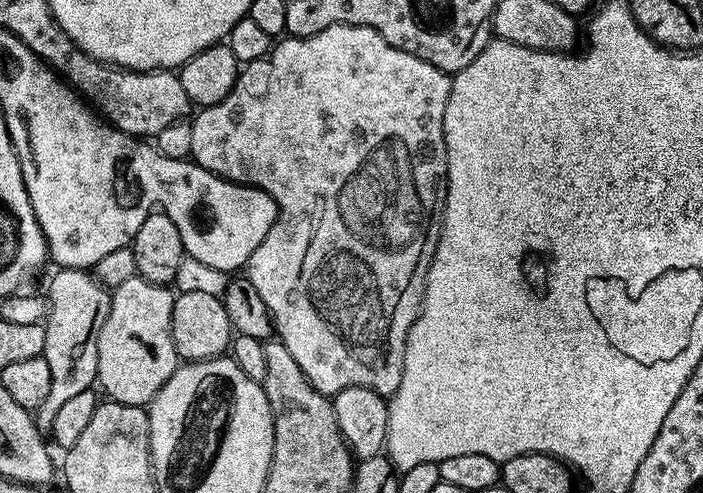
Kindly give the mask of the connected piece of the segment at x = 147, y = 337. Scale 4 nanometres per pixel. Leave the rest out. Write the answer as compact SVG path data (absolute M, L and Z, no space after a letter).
M139 275L111 289L111 294L110 314L106 314L102 334L98 334L96 379L99 387L104 387L103 395L107 399L144 408L151 404L178 366L170 330L176 296L171 287L144 280Z

